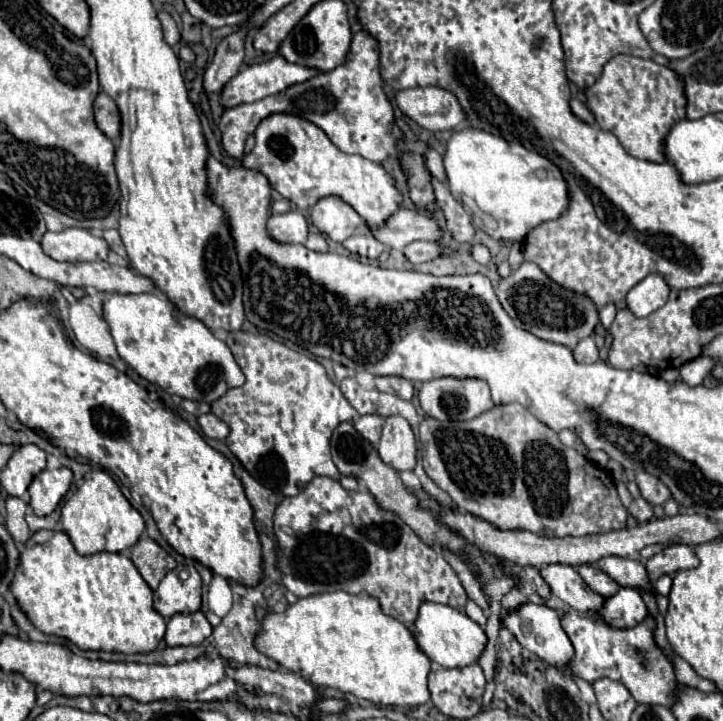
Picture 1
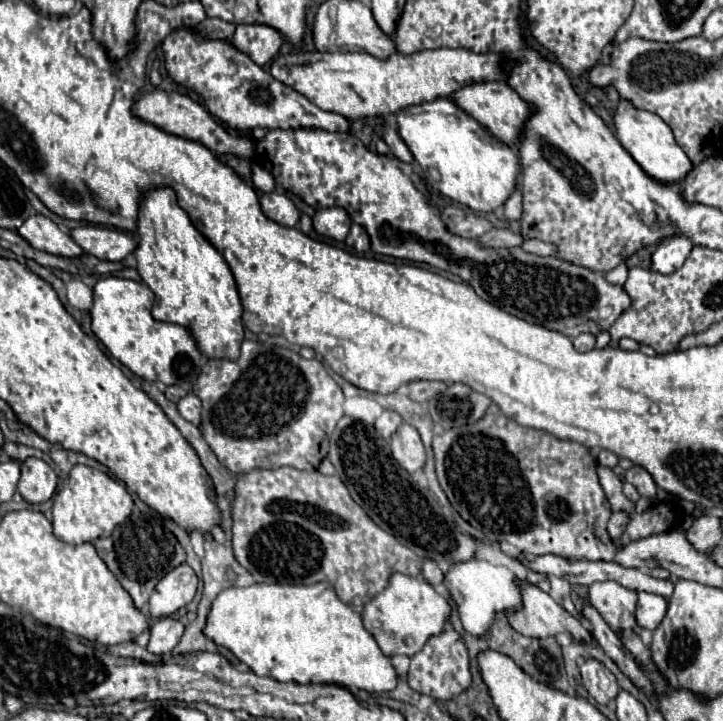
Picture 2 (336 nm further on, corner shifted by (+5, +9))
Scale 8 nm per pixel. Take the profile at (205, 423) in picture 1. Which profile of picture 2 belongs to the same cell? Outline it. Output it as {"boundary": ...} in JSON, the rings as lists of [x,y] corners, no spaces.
{"boundary":[[[186,394],[184,398],[180,398],[180,400],[176,402],[176,406],[178,406],[178,412],[182,414],[184,420],[188,420],[188,422],[192,422],[192,424],[198,424],[198,422],[200,422],[202,402],[200,402],[198,396]]]}

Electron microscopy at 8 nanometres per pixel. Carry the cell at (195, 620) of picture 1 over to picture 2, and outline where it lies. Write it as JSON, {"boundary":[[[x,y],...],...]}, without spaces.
{"boundary":[[[158,618],[150,628],[150,642],[146,646],[152,654],[168,654],[176,648],[184,634],[184,624],[174,618]]]}

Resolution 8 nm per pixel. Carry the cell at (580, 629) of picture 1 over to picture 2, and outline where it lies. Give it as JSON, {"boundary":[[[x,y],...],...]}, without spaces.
{"boundary":[[[520,582],[520,594],[522,608],[506,612],[510,626],[520,634],[532,638],[546,638],[568,632],[574,640],[590,640],[590,632],[538,586]]]}

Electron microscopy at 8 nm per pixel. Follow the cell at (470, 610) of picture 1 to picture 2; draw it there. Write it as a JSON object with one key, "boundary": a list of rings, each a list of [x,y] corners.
{"boundary":[[[424,560],[424,564],[422,564],[422,576],[424,576],[430,584],[440,584],[442,578],[444,578],[442,570],[436,566],[434,560]]]}

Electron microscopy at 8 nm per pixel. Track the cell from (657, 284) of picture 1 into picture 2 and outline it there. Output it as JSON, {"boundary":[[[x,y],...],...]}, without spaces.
{"boundary":[[[670,236],[666,240],[660,242],[660,246],[656,248],[656,252],[652,254],[652,270],[662,272],[662,274],[672,274],[674,270],[678,270],[686,258],[690,256],[694,244],[688,236]]]}

